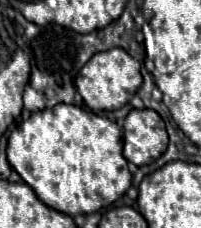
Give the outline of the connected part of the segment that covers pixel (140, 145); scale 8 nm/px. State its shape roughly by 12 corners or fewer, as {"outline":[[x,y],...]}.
{"outline":[[153,109],[125,119],[123,155],[147,165],[167,149]]}

